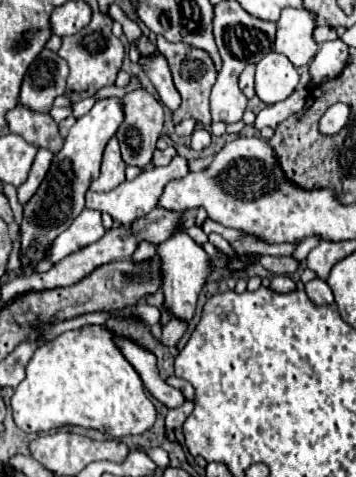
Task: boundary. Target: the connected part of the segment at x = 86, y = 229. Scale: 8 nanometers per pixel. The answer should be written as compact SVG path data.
M85 208L75 220L73 224L55 238L53 246L51 246L51 262L59 262L65 256L77 252L79 248L85 248L93 242L97 242L101 236L105 234L103 226L101 226L101 212L95 212L91 208Z

